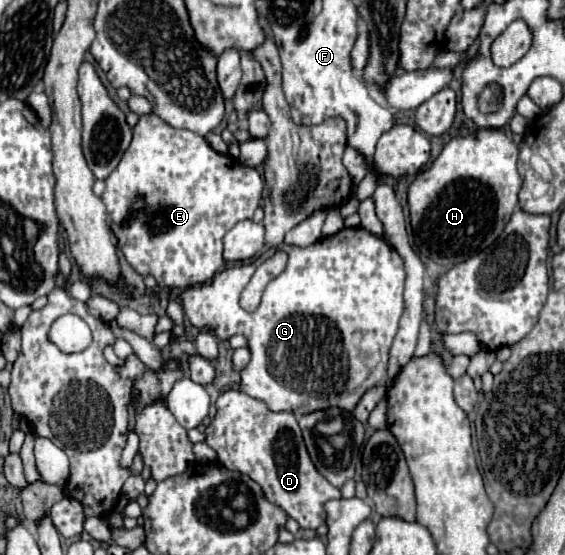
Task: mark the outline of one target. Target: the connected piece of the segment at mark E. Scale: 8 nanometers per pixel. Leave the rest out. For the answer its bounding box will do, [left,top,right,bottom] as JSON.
[102,113,264,289]

